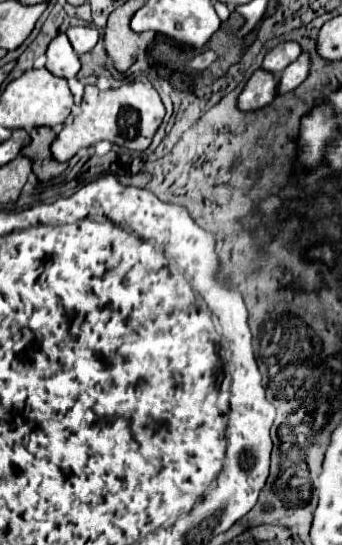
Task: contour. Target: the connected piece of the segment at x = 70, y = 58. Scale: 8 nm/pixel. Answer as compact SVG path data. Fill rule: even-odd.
M60 33L46 51L48 63L46 69L50 69L56 77L64 77L64 79L72 79L76 77L76 73L80 71L80 61L76 51L72 49L68 37L64 33Z

